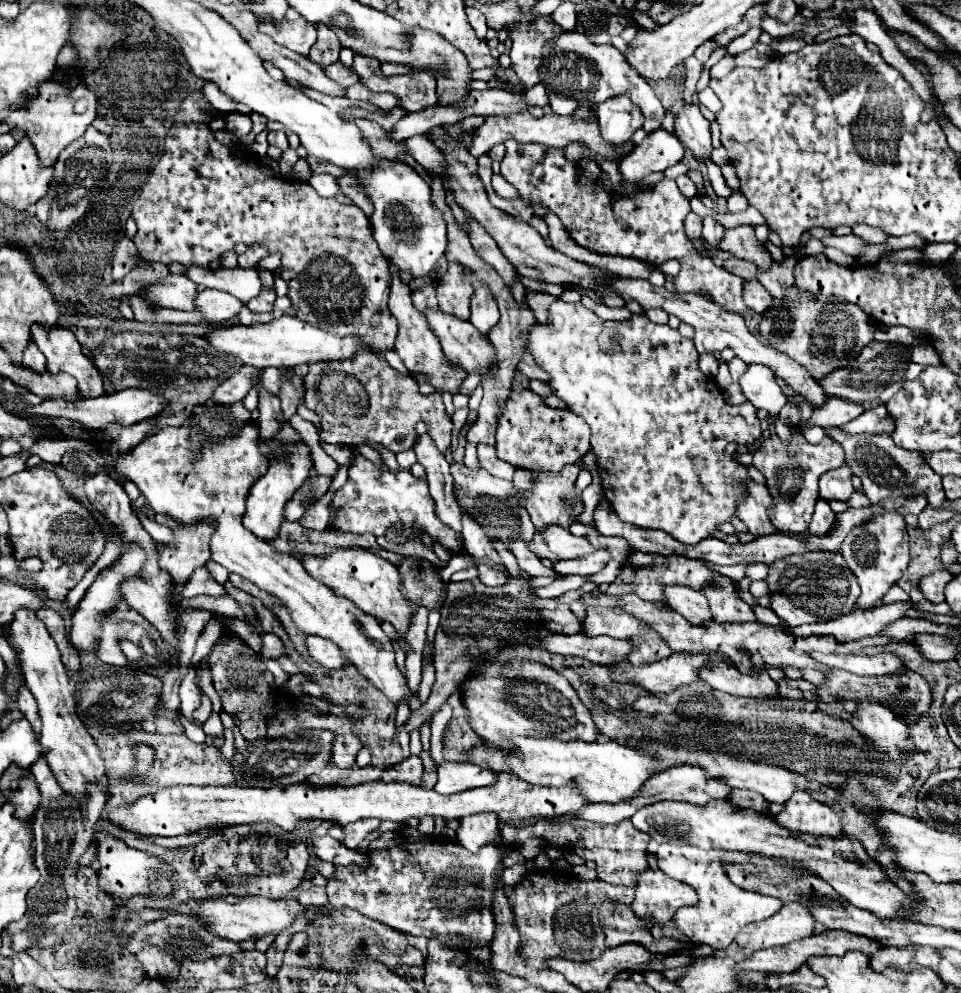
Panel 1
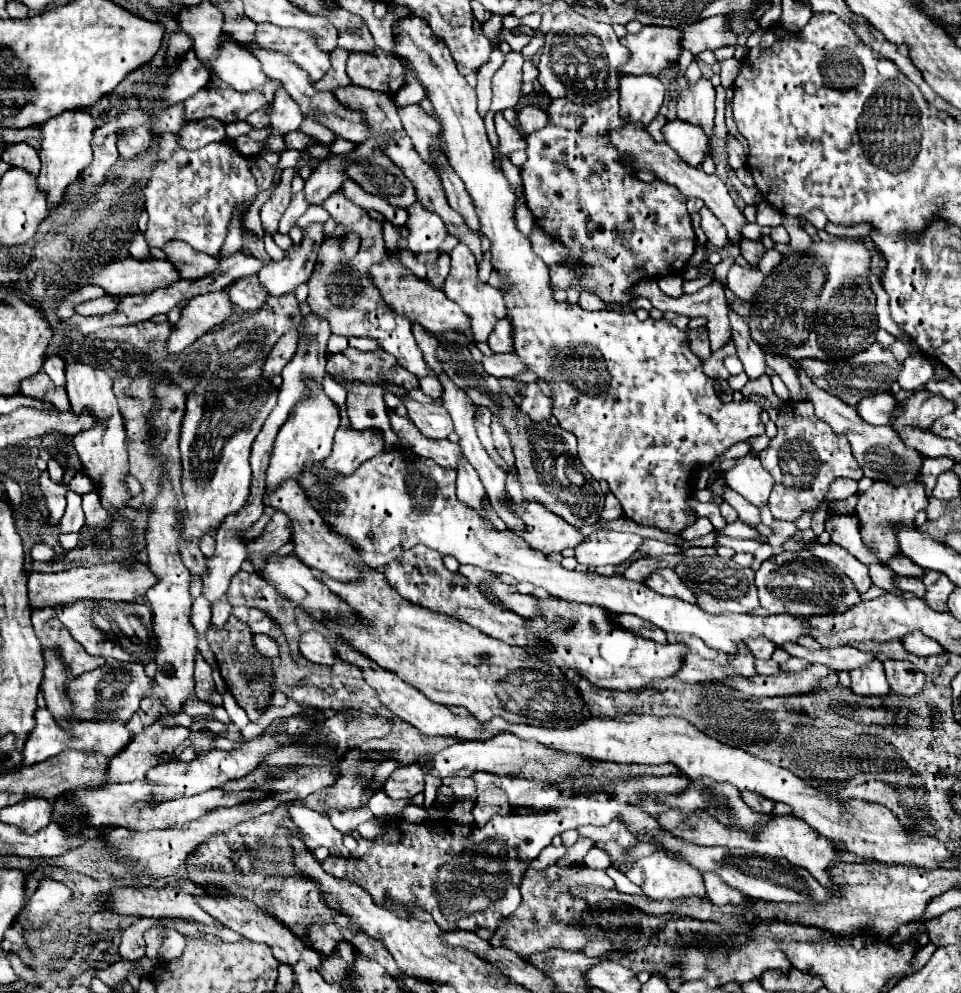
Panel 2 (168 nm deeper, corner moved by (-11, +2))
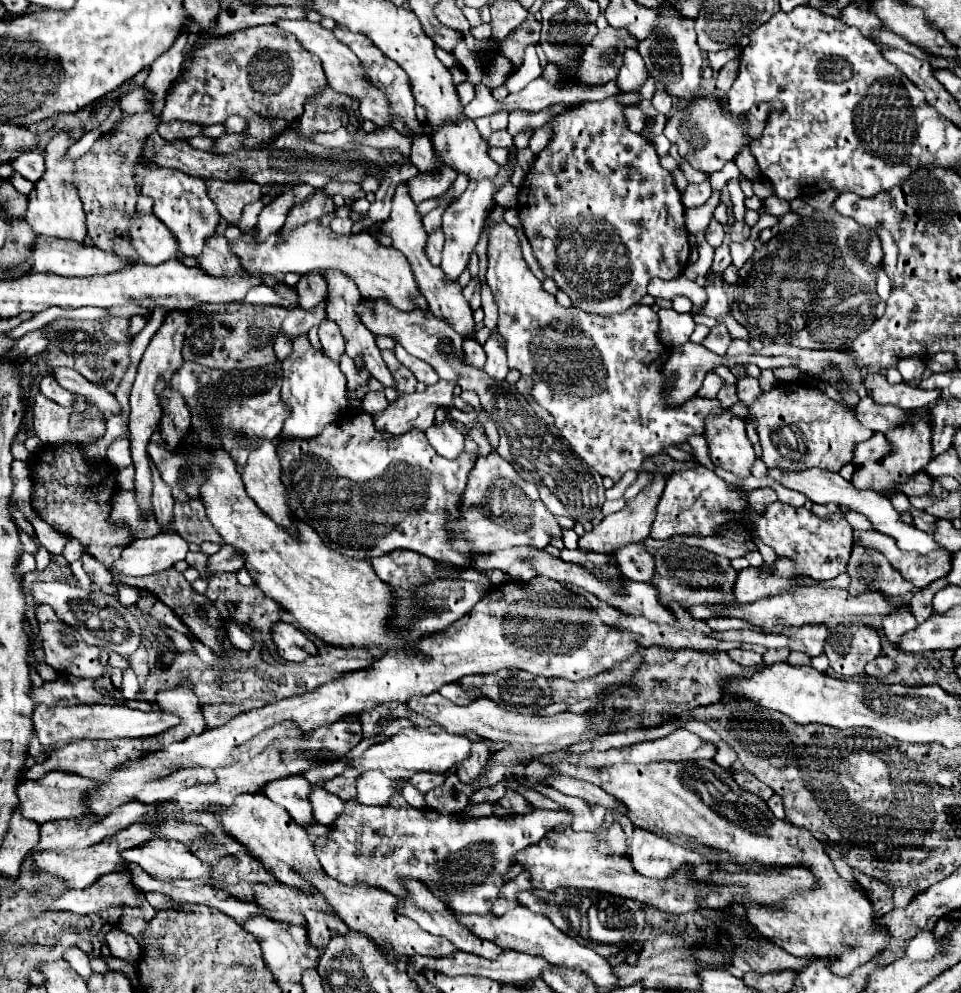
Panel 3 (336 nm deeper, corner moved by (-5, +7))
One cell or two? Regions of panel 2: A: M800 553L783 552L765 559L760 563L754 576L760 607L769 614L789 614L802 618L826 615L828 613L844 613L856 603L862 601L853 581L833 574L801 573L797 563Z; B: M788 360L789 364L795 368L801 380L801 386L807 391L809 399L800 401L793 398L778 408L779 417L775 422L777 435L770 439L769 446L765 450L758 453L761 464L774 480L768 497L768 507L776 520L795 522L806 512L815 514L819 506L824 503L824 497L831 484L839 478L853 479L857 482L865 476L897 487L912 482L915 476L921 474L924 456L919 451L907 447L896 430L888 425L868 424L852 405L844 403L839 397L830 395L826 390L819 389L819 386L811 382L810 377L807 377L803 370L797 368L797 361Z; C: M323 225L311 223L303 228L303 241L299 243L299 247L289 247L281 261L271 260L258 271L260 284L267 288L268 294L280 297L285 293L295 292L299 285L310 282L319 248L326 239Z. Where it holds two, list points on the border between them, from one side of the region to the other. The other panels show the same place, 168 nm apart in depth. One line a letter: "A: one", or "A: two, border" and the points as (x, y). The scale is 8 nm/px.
A: one
B: two, border (808, 399), (814, 412), (836, 432), (844, 435), (850, 442), (852, 455), (864, 475)
C: one

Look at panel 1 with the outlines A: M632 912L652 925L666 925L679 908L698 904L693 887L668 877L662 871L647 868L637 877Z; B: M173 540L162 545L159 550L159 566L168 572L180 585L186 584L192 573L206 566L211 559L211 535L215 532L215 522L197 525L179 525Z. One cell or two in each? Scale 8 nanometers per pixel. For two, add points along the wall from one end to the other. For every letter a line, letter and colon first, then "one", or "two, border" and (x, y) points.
A: one
B: one

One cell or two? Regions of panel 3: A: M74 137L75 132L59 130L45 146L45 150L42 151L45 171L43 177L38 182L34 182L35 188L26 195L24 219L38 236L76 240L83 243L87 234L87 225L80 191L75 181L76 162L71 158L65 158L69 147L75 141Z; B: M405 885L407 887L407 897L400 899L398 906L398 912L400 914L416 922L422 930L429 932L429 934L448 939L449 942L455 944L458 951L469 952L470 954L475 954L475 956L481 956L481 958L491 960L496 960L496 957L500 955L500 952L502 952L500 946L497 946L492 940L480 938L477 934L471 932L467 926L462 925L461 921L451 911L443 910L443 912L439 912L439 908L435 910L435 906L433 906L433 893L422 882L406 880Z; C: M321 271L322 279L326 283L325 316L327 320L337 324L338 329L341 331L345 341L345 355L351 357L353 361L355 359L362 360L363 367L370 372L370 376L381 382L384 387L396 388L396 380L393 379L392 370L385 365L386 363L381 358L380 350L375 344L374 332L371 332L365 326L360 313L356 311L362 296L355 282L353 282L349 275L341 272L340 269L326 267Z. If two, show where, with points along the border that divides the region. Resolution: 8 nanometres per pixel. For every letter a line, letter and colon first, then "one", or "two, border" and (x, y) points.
A: one
B: one
C: one

